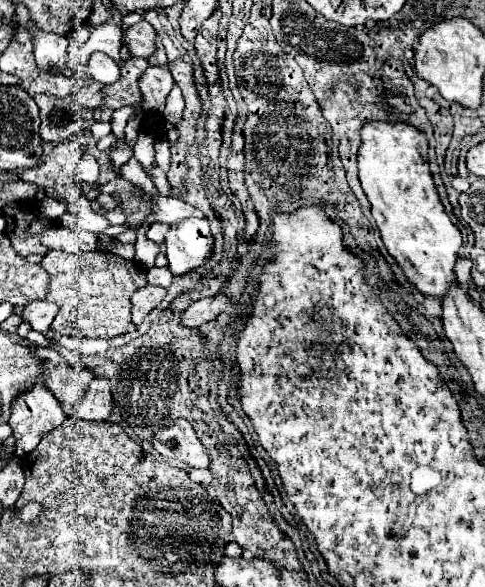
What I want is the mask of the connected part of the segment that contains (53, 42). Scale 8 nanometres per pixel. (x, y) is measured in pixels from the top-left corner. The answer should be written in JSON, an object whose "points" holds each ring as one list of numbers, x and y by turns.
{"points":[[34,31,34,57,40,69,48,73,60,73,68,63,68,39,54,33]]}

